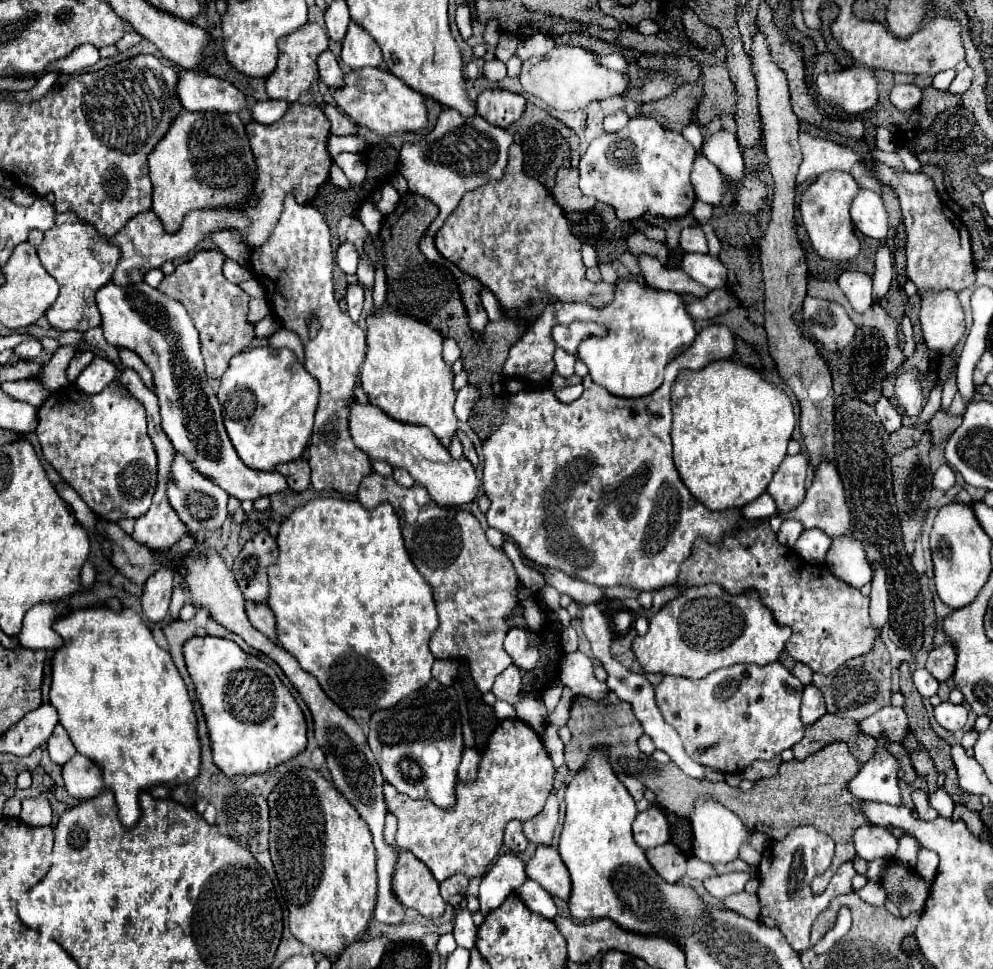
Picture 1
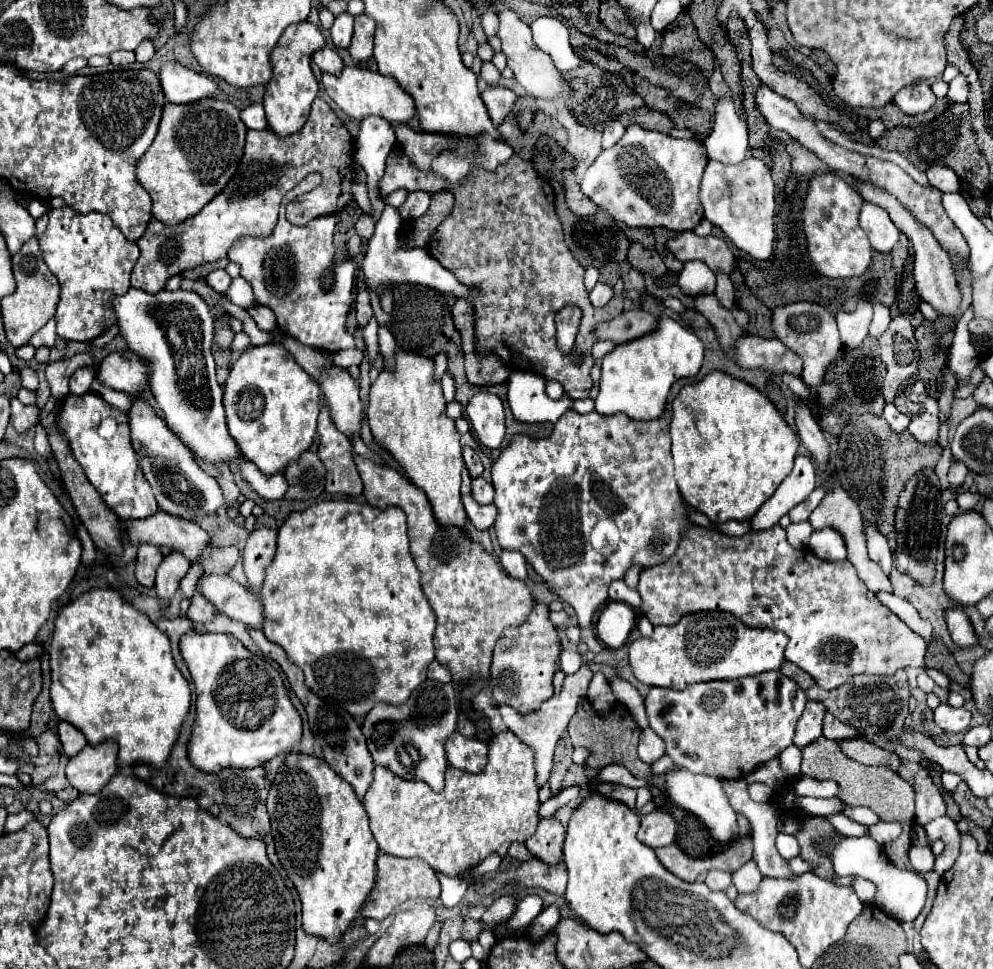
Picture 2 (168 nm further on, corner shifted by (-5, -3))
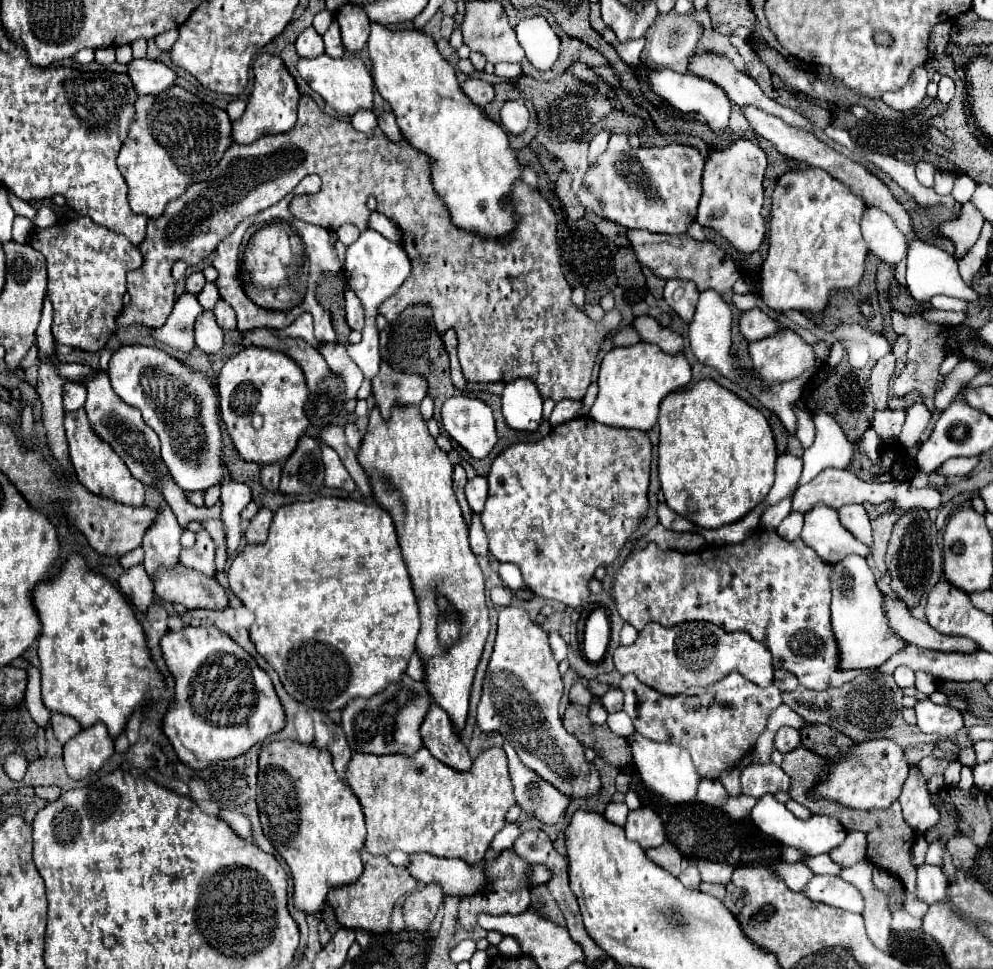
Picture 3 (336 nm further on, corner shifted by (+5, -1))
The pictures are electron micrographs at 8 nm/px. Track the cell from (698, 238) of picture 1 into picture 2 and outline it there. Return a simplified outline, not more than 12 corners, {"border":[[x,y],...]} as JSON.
{"border":[[693,231],[669,239],[679,261],[699,259],[715,273],[731,273],[735,257],[715,235]]}

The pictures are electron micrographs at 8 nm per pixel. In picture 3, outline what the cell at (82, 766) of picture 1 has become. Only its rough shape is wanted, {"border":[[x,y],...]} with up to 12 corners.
{"border":[[103,723],[81,729],[65,747],[67,775],[83,779],[113,755]]}

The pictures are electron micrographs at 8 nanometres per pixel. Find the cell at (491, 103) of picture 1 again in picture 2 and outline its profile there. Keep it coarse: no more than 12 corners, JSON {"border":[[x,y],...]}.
{"border":[[501,85],[481,93],[495,127],[505,121],[517,95]]}

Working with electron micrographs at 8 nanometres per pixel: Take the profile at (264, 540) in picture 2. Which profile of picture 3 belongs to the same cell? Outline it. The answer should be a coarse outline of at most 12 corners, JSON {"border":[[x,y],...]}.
{"border":[[259,509],[245,531],[247,543],[267,539],[271,509]]}

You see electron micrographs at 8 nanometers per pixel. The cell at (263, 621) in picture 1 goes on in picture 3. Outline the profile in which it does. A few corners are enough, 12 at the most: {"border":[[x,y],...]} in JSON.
{"border":[[185,565],[155,575],[155,595],[187,609],[229,607],[223,587]]}

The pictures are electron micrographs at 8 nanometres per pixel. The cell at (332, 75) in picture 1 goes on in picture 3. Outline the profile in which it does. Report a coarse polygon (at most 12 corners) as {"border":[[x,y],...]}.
{"border":[[307,27],[295,39],[301,57],[323,55],[323,39]]}

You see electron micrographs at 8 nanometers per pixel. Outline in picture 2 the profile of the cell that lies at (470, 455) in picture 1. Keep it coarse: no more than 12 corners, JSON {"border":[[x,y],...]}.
{"border":[[463,447],[463,459],[471,477],[483,473],[483,465],[471,447]]}

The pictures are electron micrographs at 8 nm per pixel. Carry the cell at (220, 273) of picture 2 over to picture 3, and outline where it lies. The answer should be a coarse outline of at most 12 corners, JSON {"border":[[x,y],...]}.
{"border":[[191,273],[185,291],[197,295],[205,285],[203,273]]}

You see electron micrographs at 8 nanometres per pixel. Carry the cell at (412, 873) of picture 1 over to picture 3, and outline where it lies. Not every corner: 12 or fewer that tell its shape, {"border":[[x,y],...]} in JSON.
{"border":[[363,849],[361,877],[331,889],[345,929],[387,933],[395,903],[417,889],[405,867]]}

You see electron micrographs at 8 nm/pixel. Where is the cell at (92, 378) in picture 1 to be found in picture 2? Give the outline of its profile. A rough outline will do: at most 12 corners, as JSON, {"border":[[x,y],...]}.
{"border":[[131,351],[109,353],[97,365],[105,387],[139,395],[147,369]]}

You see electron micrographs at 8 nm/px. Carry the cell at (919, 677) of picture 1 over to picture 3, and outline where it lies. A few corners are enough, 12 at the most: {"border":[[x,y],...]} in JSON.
{"border":[[897,667],[893,679],[901,689],[913,687],[915,675],[909,667]]}

